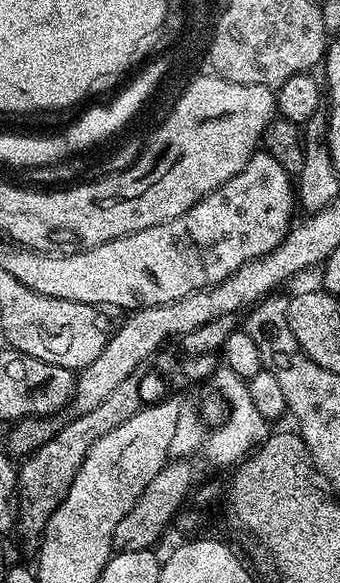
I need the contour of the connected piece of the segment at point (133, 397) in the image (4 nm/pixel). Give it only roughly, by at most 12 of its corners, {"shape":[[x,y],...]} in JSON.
{"shape":[[139,373],[72,416],[16,472],[16,530],[33,540],[94,440],[142,409]]}

